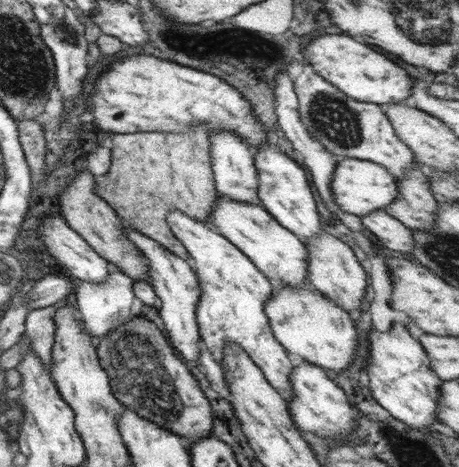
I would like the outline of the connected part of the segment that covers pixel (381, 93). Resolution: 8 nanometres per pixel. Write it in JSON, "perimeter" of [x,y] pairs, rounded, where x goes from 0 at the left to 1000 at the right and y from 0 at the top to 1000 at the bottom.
{"perimeter":[[[717,73],[682,84],[664,105],[664,113],[678,118],[678,126],[669,122],[669,135],[686,148],[686,156],[741,191],[754,206],[828,227],[880,216],[893,206],[900,169],[891,169],[882,148],[874,148],[869,139],[861,139],[834,113],[821,109],[828,107],[778,92],[769,79]]]}

